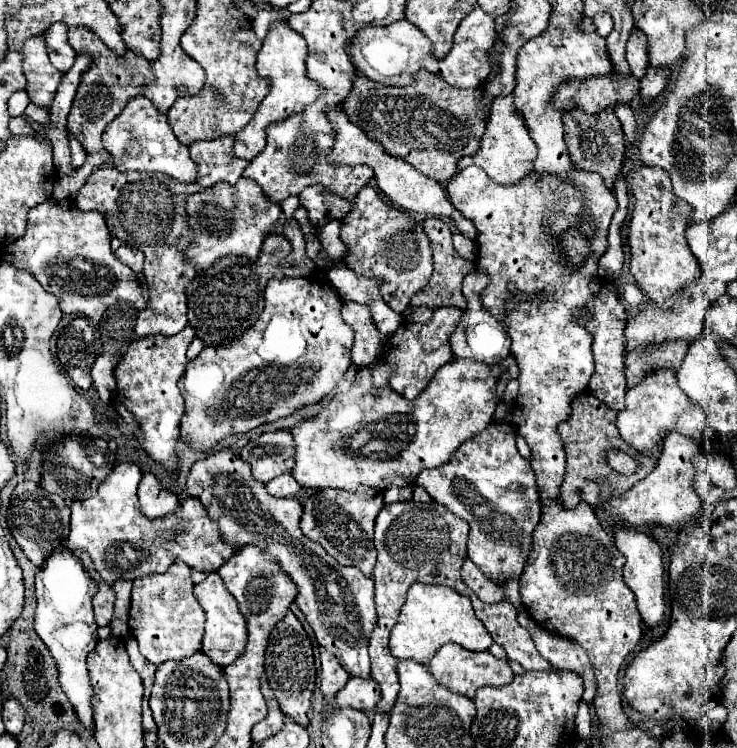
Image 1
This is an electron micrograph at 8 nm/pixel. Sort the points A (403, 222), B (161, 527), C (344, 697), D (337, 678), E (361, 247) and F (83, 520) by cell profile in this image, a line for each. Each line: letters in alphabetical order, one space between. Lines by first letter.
A E
B F
C
D

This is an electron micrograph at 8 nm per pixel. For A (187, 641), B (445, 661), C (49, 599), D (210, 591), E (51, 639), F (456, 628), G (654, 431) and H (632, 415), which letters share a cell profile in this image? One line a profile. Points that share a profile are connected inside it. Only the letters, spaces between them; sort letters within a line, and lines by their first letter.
A
B
C E
D
F
G H

